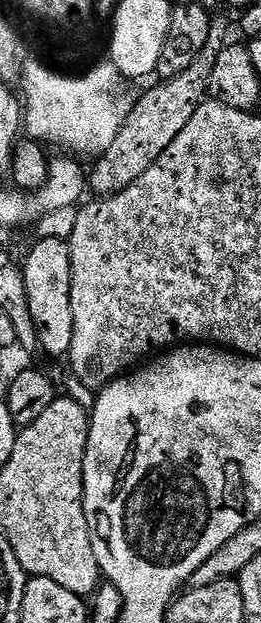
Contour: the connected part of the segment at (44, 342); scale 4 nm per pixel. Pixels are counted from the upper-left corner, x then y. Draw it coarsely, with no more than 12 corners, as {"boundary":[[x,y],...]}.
{"boundary":[[39,241],[22,262],[39,348],[73,343],[71,247]]}

